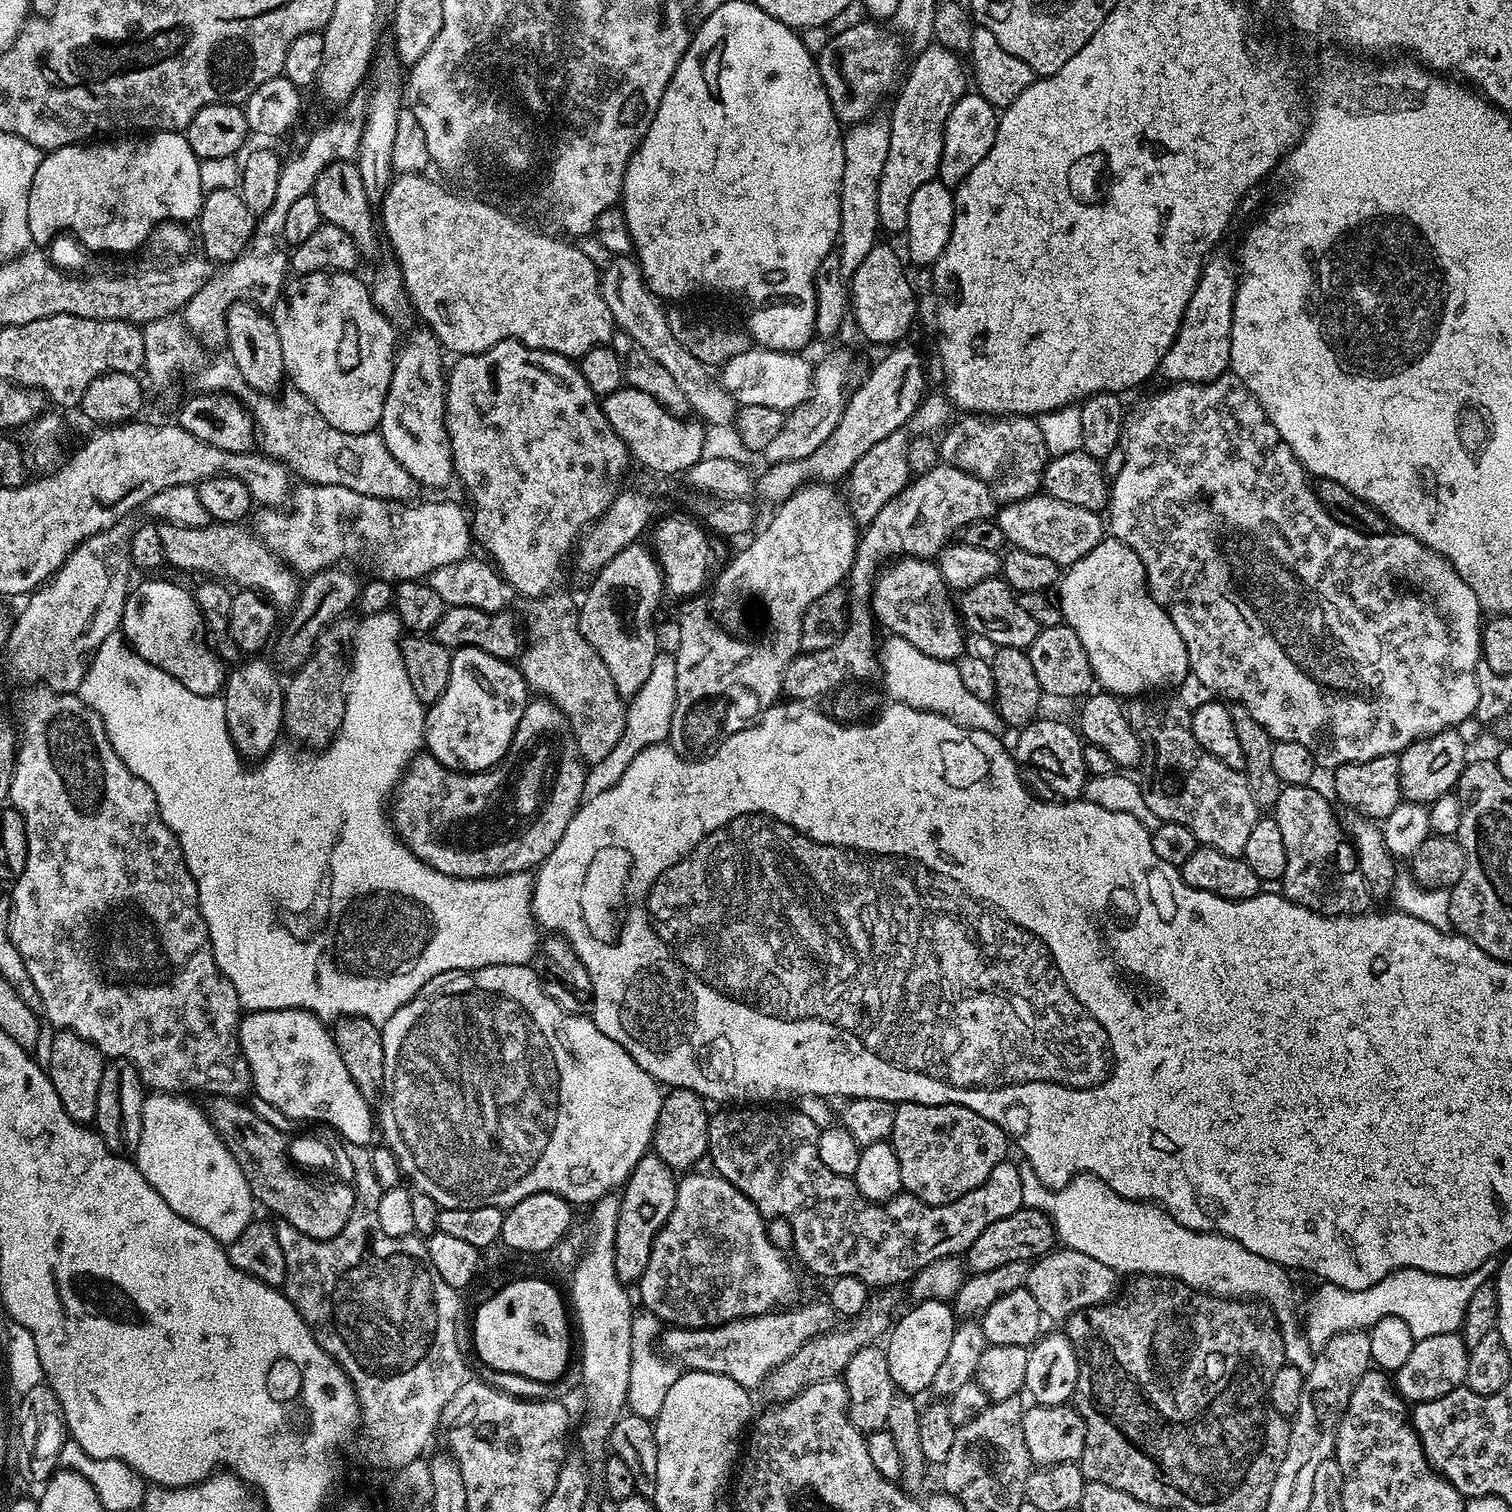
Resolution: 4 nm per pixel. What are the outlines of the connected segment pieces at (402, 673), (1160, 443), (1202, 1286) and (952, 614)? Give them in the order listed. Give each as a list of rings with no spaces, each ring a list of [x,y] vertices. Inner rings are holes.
[[[395,611],[379,612],[373,616],[363,617],[359,622],[361,624],[355,625],[352,638],[342,726],[336,731],[332,743],[319,754],[304,754],[308,756],[299,756],[288,748],[277,746],[253,767],[256,768],[253,772],[244,768],[248,766],[236,751],[236,747],[232,745],[226,726],[223,699],[219,695],[199,696],[186,690],[182,682],[178,682],[158,666],[146,662],[139,654],[133,652],[119,635],[108,636],[91,653],[78,689],[78,695],[84,704],[100,715],[106,734],[124,765],[135,776],[142,778],[142,782],[146,782],[150,790],[154,790],[160,817],[163,818],[166,827],[176,835],[186,866],[198,886],[200,913],[208,927],[216,968],[234,986],[240,999],[241,1009],[248,1012],[305,1008],[307,1012],[314,1013],[325,1022],[336,1022],[346,1016],[359,1016],[361,1020],[369,1020],[374,1025],[383,1026],[403,1004],[410,1002],[410,998],[418,994],[418,990],[422,990],[427,980],[438,974],[459,972],[469,968],[485,968],[491,964],[528,964],[536,952],[538,928],[532,915],[534,880],[528,872],[511,872],[509,876],[489,876],[486,880],[460,880],[457,876],[435,872],[433,868],[423,864],[396,835],[386,815],[386,805],[396,785],[400,783],[409,760],[417,755],[421,747],[424,739],[426,708],[414,694],[410,678],[406,678],[406,670],[402,666],[398,639],[402,625]],[[316,903],[328,905],[320,909],[316,908]],[[296,907],[305,908],[304,917],[300,921],[292,920],[288,924],[288,908]]]
[[[1225,374],[1208,383],[1177,383],[1175,386],[1168,386],[1165,392],[1160,392],[1144,409],[1140,416],[1131,417],[1126,428],[1126,439],[1122,444],[1122,455],[1124,464],[1120,468],[1119,474],[1110,484],[1110,503],[1106,509],[1107,515],[1112,515],[1110,520],[1110,532],[1115,539],[1121,540],[1126,546],[1138,554],[1138,558],[1144,567],[1146,577],[1146,587],[1152,593],[1152,597],[1162,605],[1168,617],[1174,622],[1178,634],[1182,634],[1182,642],[1186,642],[1186,654],[1188,655],[1188,666],[1191,675],[1196,676],[1196,680],[1204,688],[1209,688],[1209,693],[1223,698],[1228,702],[1244,704],[1258,722],[1272,736],[1273,741],[1293,740],[1302,742],[1302,746],[1312,749],[1312,754],[1316,758],[1316,763],[1321,769],[1335,770],[1341,764],[1361,764],[1367,760],[1373,760],[1379,756],[1394,756],[1411,746],[1416,740],[1421,740],[1423,736],[1433,736],[1435,732],[1447,732],[1455,729],[1456,724],[1463,720],[1468,720],[1481,707],[1480,696],[1482,689],[1480,679],[1477,676],[1477,668],[1482,661],[1482,609],[1474,590],[1452,569],[1452,563],[1444,556],[1440,556],[1434,550],[1430,550],[1425,544],[1414,539],[1412,536],[1403,534],[1385,534],[1382,536],[1367,536],[1358,530],[1350,530],[1350,526],[1342,526],[1336,519],[1324,509],[1322,502],[1316,497],[1315,487],[1310,483],[1309,473],[1306,471],[1300,459],[1286,446],[1286,442],[1278,434],[1278,430],[1269,422],[1264,407],[1258,402],[1256,395],[1247,388],[1237,376]]]
[[[1021,1163],[1020,1173],[1022,1174],[1022,1198],[1025,1205],[1029,1208],[1041,1209],[1052,1217],[1059,1243],[1064,1248],[1090,1254],[1090,1258],[1098,1258],[1098,1262],[1116,1269],[1120,1274],[1149,1272],[1152,1276],[1169,1276],[1169,1281],[1187,1284],[1190,1288],[1199,1288],[1201,1292],[1221,1298],[1255,1298],[1267,1304],[1275,1312],[1276,1321],[1280,1323],[1280,1333],[1288,1332],[1288,1336],[1292,1336],[1292,1313],[1297,1309],[1292,1302],[1292,1284],[1288,1281],[1289,1269],[1280,1264],[1273,1264],[1271,1260],[1246,1250],[1246,1246],[1230,1239],[1229,1236],[1190,1230],[1155,1203],[1122,1198],[1114,1190],[1110,1190],[1108,1184],[1103,1184],[1097,1176],[1078,1174],[1069,1184],[1049,1190],[1036,1177],[1031,1164]]]
[[[893,559],[880,569],[872,585],[870,603],[873,617],[881,625],[888,624],[887,631],[891,635],[900,636],[910,642],[910,646],[918,646],[922,654],[953,662],[965,655],[965,625],[954,603],[953,593],[944,583],[944,576],[932,560]]]

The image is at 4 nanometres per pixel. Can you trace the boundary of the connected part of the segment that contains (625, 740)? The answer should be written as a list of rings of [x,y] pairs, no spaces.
[[[658,654],[654,658],[654,667],[650,670],[650,678],[646,678],[646,682],[642,684],[642,690],[638,690],[638,694],[627,701],[624,729],[622,738],[618,738],[618,746],[614,746],[614,750],[610,750],[610,754],[606,754],[606,758],[602,758],[602,762],[591,765],[587,769],[584,777],[585,797],[591,798],[610,790],[620,781],[622,774],[626,774],[630,762],[634,762],[634,758],[639,752],[667,741],[675,705],[676,658],[672,654],[668,654],[668,656]]]

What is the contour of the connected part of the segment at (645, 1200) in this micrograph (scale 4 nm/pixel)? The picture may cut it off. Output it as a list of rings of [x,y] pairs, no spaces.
[[[646,1154],[637,1162],[636,1169],[623,1185],[616,1231],[616,1274],[621,1284],[637,1283],[646,1270],[654,1238],[674,1210],[677,1183],[678,1176],[674,1169],[666,1166],[662,1158]]]

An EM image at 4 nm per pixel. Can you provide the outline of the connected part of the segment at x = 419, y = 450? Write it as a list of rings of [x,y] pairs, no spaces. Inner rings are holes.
[[[427,330],[415,332],[401,348],[399,345],[392,361],[392,377],[378,431],[390,454],[402,462],[402,470],[406,470],[417,485],[444,488],[454,480],[452,447],[444,415],[446,364],[444,368],[440,341]]]

